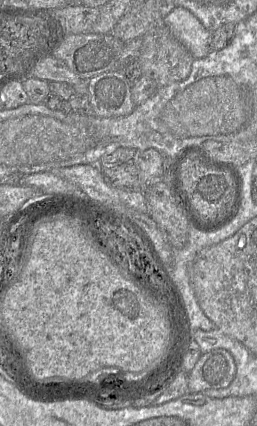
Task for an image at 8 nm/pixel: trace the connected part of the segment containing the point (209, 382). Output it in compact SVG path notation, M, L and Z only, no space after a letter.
M215 348L201 354L188 375L188 391L204 392L208 389L228 387L236 374L236 364L229 351Z

